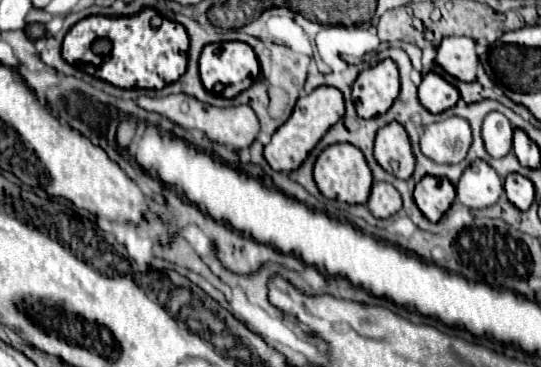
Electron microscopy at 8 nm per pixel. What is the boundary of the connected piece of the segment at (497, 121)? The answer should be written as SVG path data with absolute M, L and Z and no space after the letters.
M491 111L483 119L483 141L491 157L505 157L513 149L513 127L503 113Z

